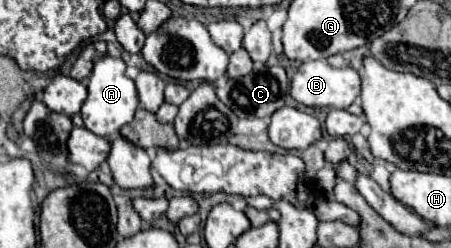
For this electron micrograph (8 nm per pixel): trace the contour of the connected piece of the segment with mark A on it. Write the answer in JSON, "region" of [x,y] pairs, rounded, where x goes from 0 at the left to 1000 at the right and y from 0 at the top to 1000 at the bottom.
{"region":[[[246,218],[220,226],[206,250],[206,290],[193,315],[193,371],[197,379],[180,427],[180,468],[184,468],[188,516],[215,548],[242,556],[242,548],[259,540],[268,508],[277,508],[295,484],[295,460],[308,427],[299,331],[277,298],[277,274],[282,274],[282,258],[273,250],[273,234],[246,226]]]}

